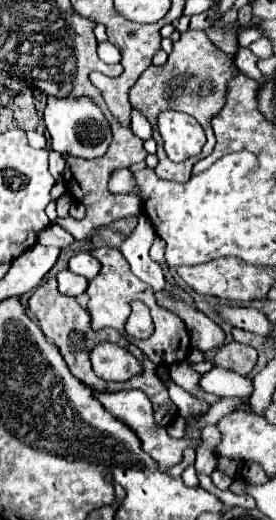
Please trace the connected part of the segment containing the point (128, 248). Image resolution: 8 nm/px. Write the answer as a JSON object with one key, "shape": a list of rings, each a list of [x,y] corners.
{"shape":[[[144,213],[138,216],[138,223],[134,233],[120,245],[122,255],[128,259],[130,269],[136,277],[146,281],[154,291],[166,289],[164,269],[160,263],[156,263],[150,257],[150,245],[152,245],[156,233],[154,226],[148,216]]]}

